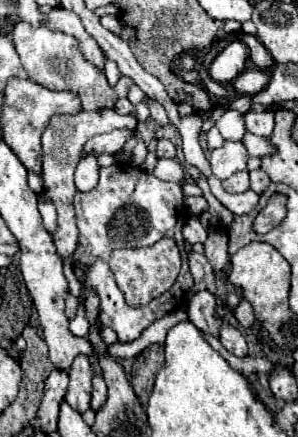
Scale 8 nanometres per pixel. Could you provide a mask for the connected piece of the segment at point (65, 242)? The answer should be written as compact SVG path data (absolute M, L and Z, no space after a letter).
M99 109L99 111L81 111L77 115L55 115L45 129L41 141L43 141L43 185L45 185L45 195L49 201L53 201L57 209L57 223L59 229L55 233L55 247L57 253L67 259L73 255L77 247L77 225L75 225L75 213L73 213L73 195L77 193L75 183L73 183L73 173L75 165L79 163L83 145L99 135L99 133L111 133L115 129L137 129L137 119L133 115L119 115L115 109Z

